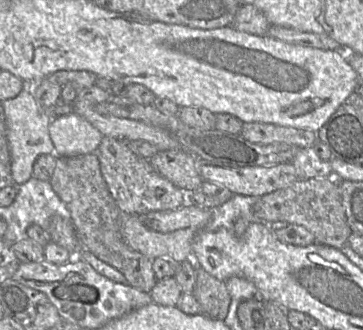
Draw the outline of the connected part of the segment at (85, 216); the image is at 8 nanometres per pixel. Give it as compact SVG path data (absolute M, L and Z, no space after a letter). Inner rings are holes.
M96 153L57 156L50 184L70 211L80 246L120 271L129 285L150 293L157 282L152 260L130 248L124 241L120 232L121 211L101 174Z

